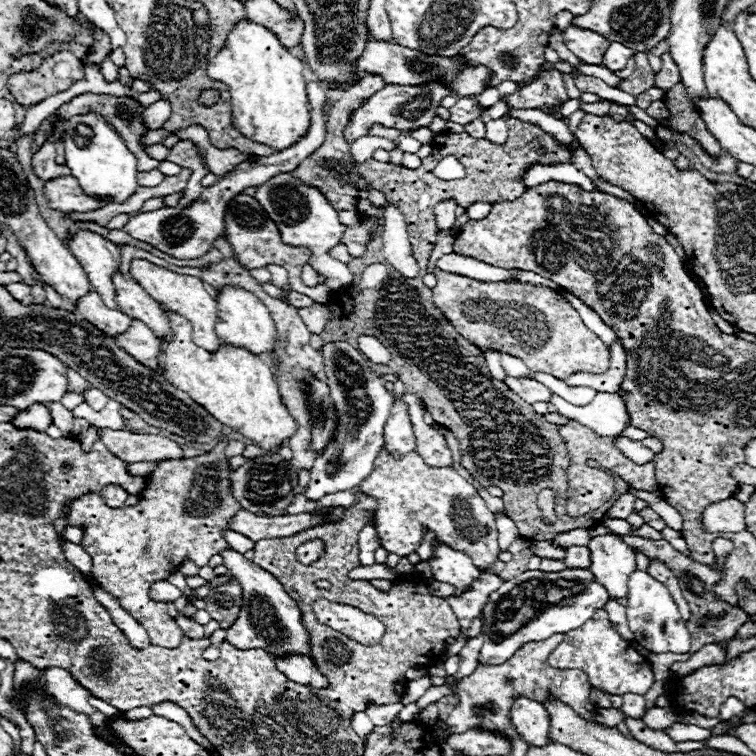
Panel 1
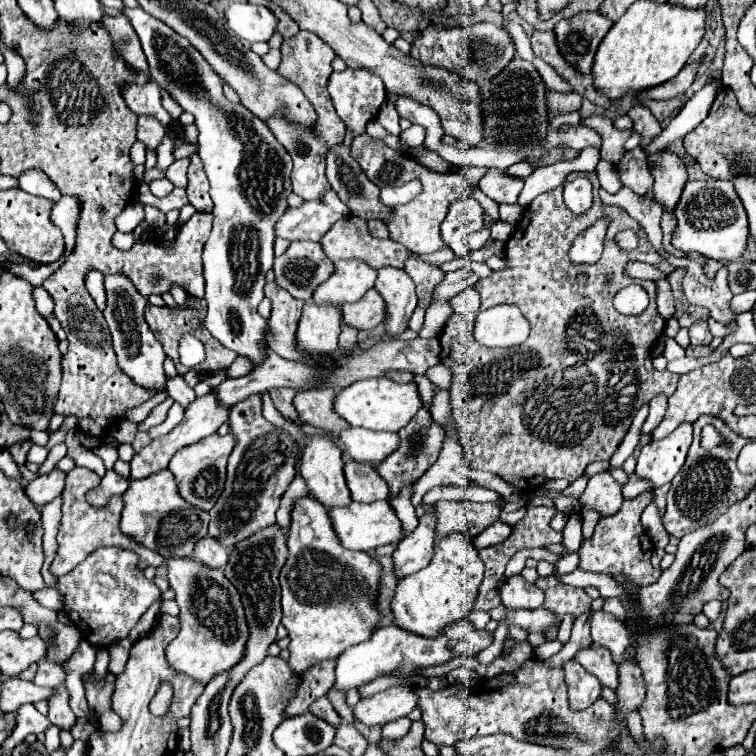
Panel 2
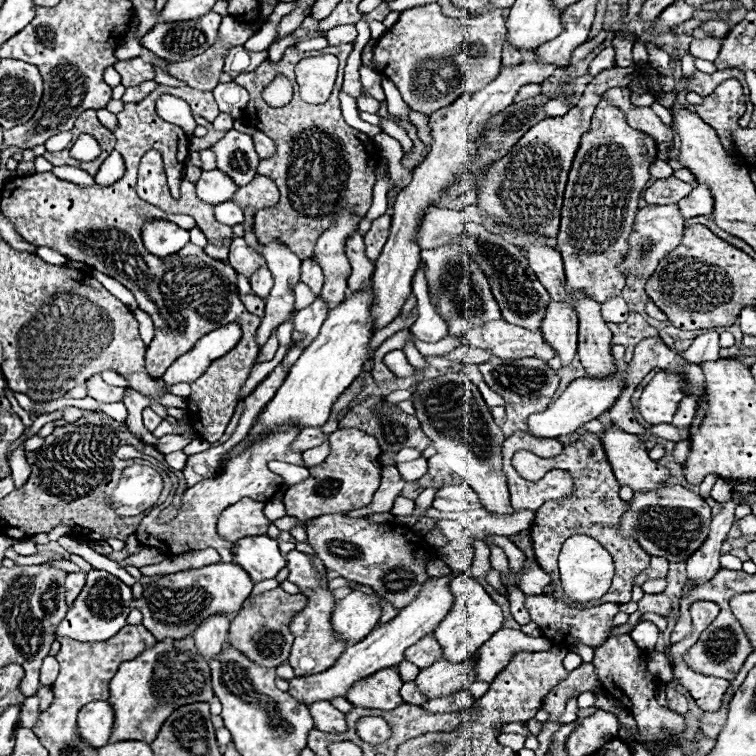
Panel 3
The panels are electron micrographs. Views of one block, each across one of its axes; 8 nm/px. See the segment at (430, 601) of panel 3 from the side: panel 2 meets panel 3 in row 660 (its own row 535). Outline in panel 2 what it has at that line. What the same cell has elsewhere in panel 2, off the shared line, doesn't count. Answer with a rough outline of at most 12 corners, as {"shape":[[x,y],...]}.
{"shape":[[386,500],[350,502],[328,516],[348,550],[398,542],[402,524]]}

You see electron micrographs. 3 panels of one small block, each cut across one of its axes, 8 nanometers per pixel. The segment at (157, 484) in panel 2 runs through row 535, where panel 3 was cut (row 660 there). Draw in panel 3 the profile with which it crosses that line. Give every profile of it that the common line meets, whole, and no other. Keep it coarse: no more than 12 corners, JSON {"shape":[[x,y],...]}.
{"shape":[[194,638],[160,640],[110,680],[108,742],[152,744],[172,710],[210,702]]}

